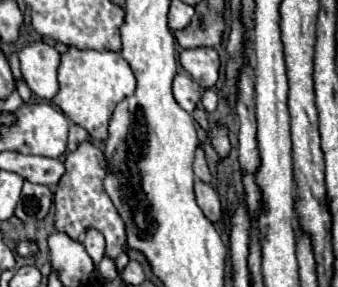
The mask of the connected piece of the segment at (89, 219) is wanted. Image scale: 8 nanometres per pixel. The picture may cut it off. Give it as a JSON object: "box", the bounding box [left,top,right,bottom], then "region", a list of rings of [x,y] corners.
{"box":[54,142,126,258],"region":[[[82,142],[76,152],[70,152],[64,158],[66,172],[58,182],[58,190],[54,194],[54,216],[56,216],[56,230],[66,232],[70,238],[80,240],[86,228],[96,228],[106,238],[106,254],[116,258],[126,248],[126,228],[122,216],[116,212],[112,200],[104,192],[104,176],[106,176],[106,158],[104,152],[94,146],[92,142]]]}

